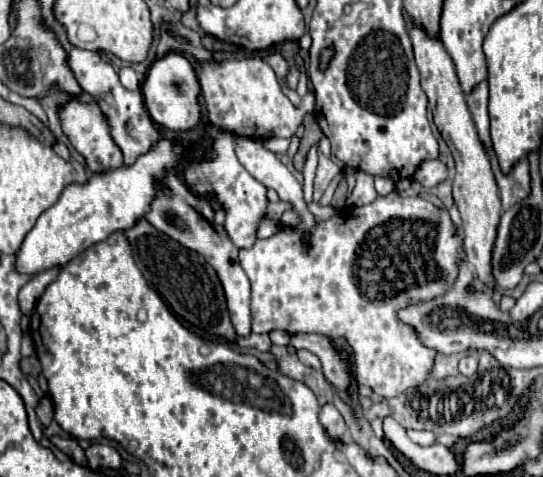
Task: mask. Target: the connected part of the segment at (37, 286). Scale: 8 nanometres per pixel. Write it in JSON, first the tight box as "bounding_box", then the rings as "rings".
{"bounding_box":[19,269,59,315],"rings":[[[59,269],[43,271],[43,273],[35,275],[35,277],[19,291],[19,307],[21,307],[21,313],[23,313],[23,315],[31,315],[31,313],[33,313],[35,301],[41,297],[43,289],[55,279],[57,273],[59,273]]]}

